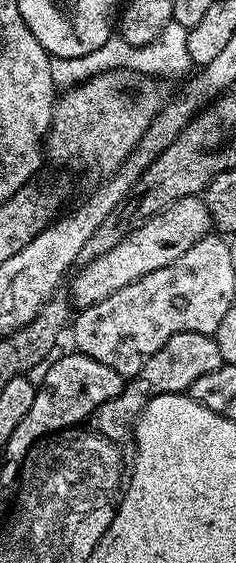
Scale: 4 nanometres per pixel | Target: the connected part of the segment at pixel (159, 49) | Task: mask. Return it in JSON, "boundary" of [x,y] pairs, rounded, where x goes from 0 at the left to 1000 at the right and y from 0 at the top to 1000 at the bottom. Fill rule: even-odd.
{"boundary":[[[712,41],[686,60],[631,80],[568,82],[504,62],[458,67],[445,80],[419,82],[390,94],[352,101],[246,103],[212,101],[212,133],[242,156],[284,158],[373,142],[390,135],[458,126],[568,126],[640,133],[657,140],[686,137],[754,137],[818,117],[801,101],[797,50],[750,41]]]}

